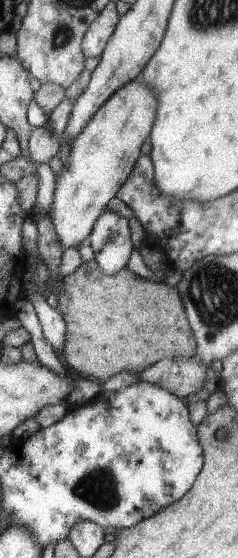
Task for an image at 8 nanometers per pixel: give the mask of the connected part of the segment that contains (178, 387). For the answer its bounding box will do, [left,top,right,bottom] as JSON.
[138,358,206,397]

